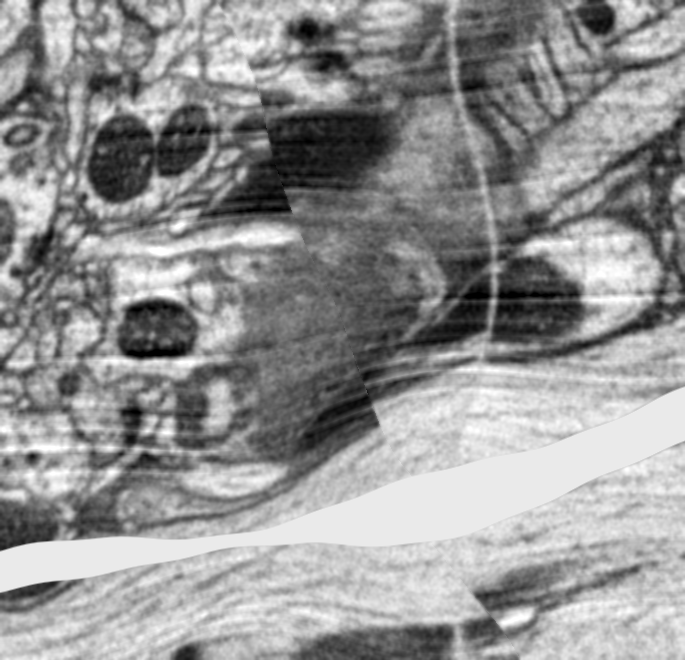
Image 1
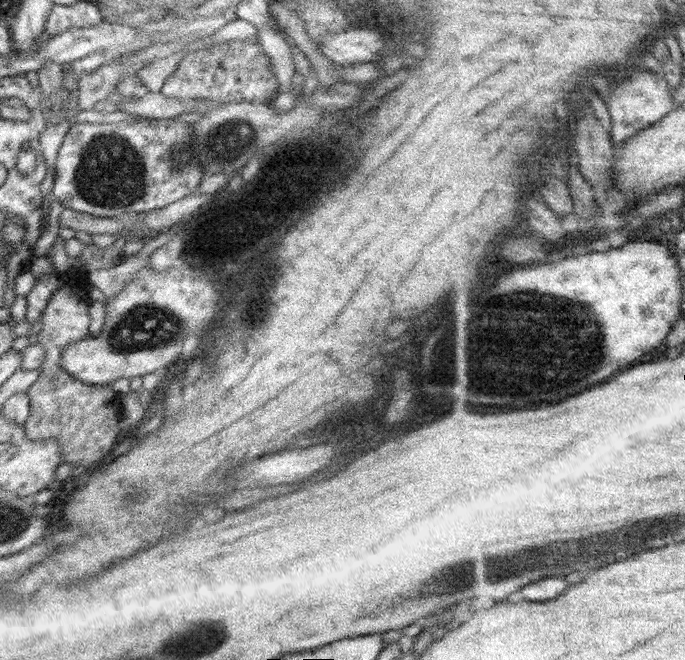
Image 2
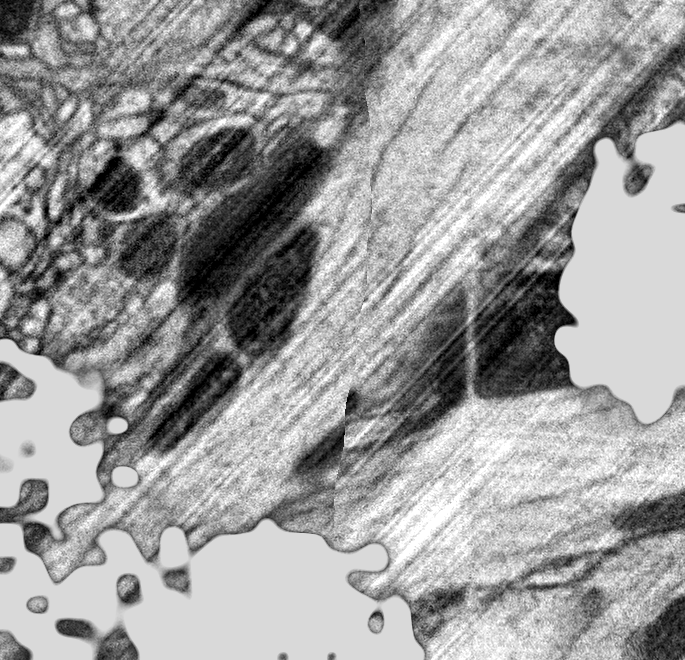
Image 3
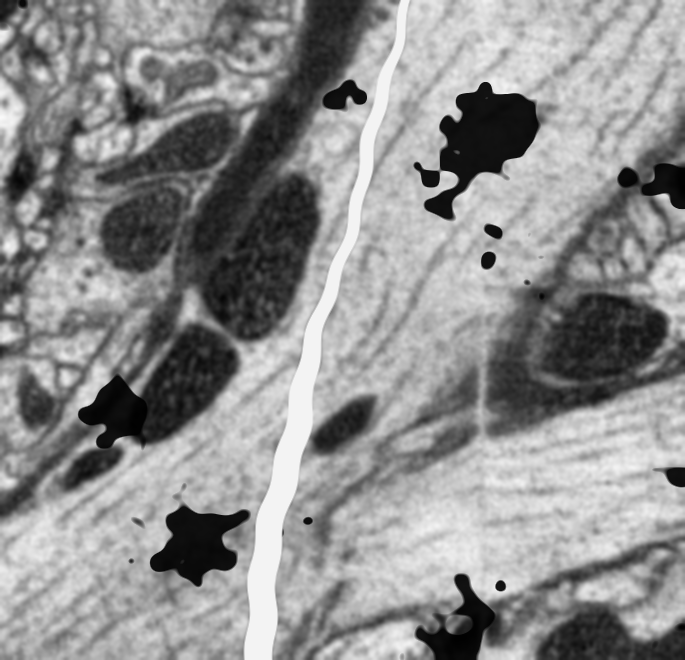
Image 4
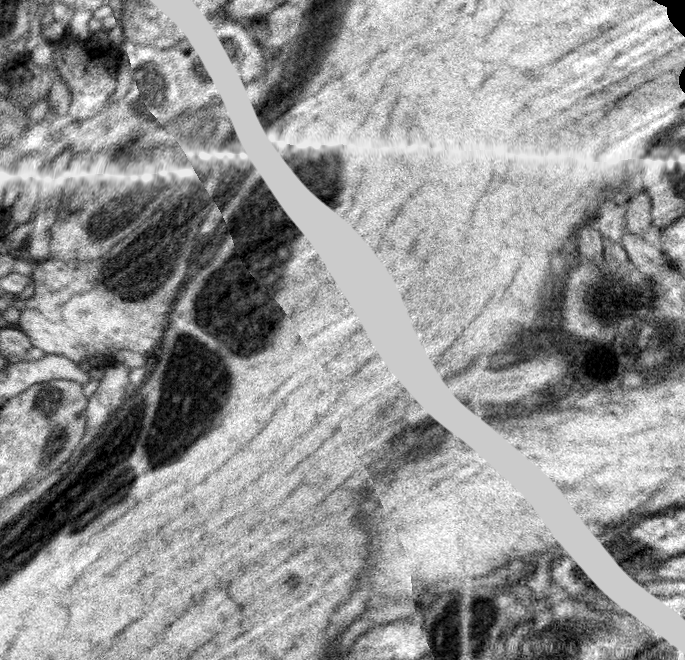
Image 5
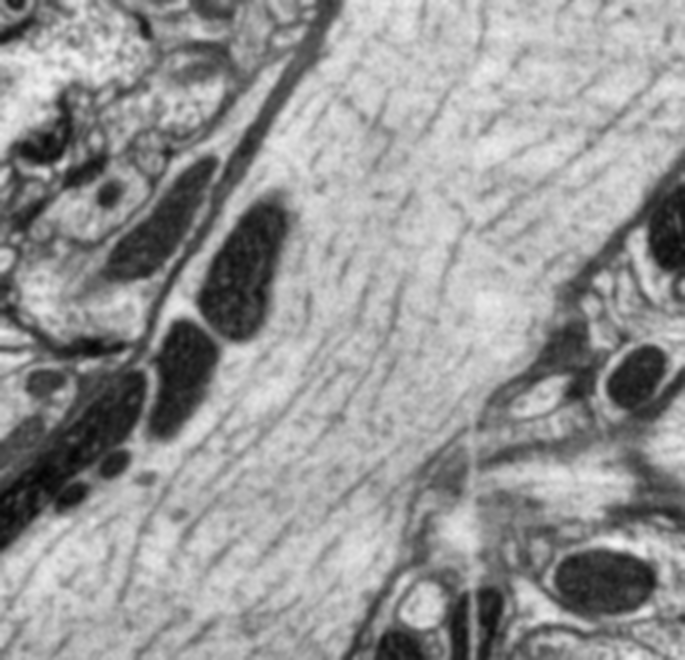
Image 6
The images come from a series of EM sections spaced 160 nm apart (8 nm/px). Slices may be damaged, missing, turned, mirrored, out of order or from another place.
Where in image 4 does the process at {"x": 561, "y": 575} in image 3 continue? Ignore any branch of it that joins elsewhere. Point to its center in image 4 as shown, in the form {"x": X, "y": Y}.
{"x": 616, "y": 589}

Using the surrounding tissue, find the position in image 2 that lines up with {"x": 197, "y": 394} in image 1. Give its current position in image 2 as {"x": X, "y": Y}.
{"x": 192, "y": 382}

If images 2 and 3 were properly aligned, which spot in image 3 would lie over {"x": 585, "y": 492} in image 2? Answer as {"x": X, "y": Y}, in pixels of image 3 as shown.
{"x": 577, "y": 482}

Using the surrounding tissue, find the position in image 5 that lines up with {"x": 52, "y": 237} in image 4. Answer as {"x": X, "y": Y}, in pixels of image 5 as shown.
{"x": 51, "y": 281}

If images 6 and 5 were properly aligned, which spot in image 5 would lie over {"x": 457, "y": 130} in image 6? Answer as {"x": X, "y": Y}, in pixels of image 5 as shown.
{"x": 457, "y": 104}

